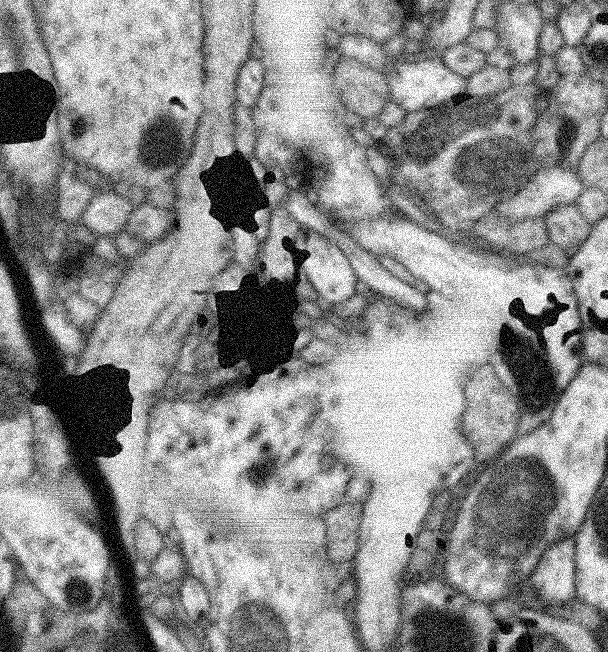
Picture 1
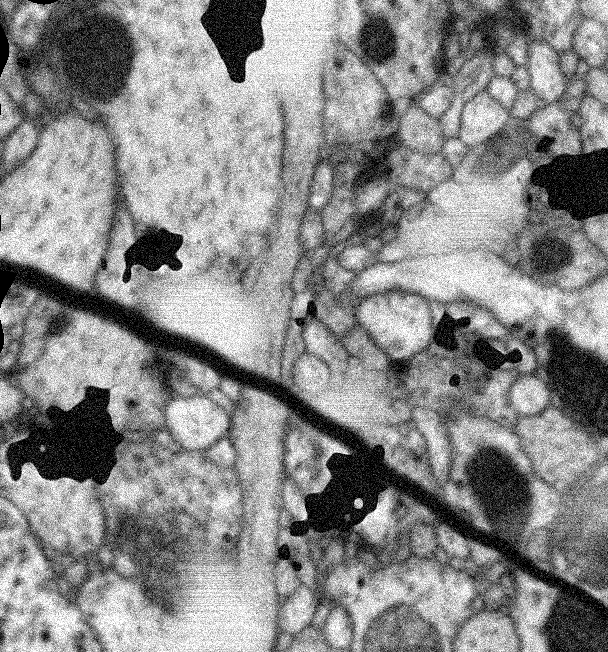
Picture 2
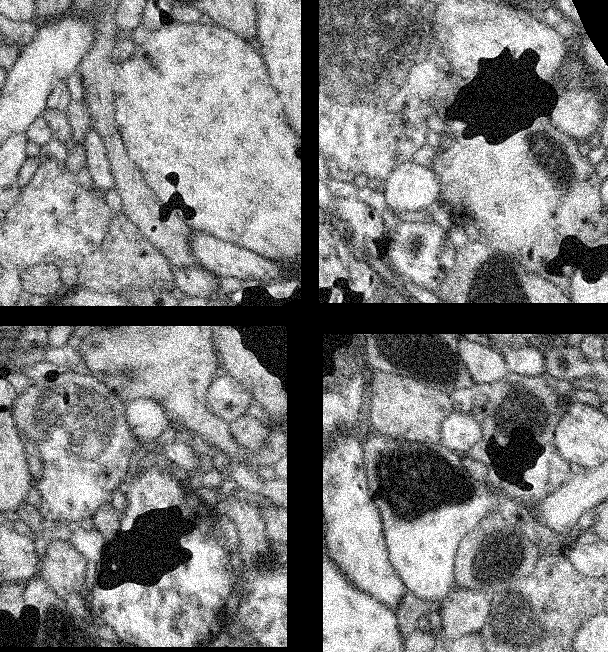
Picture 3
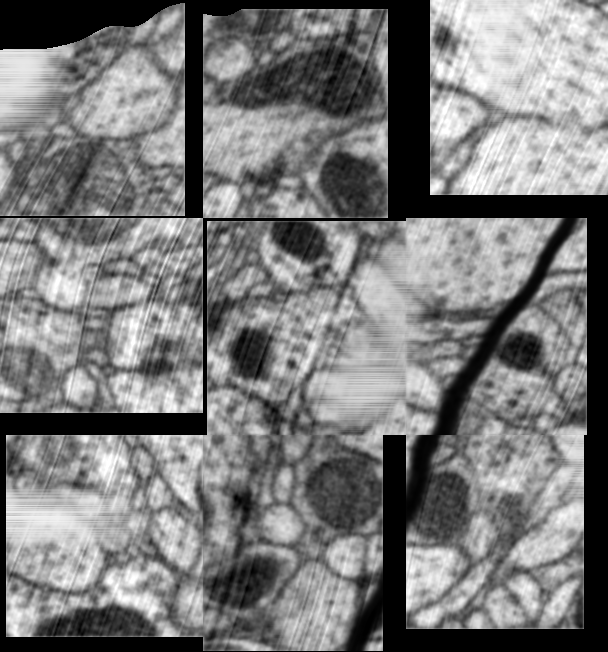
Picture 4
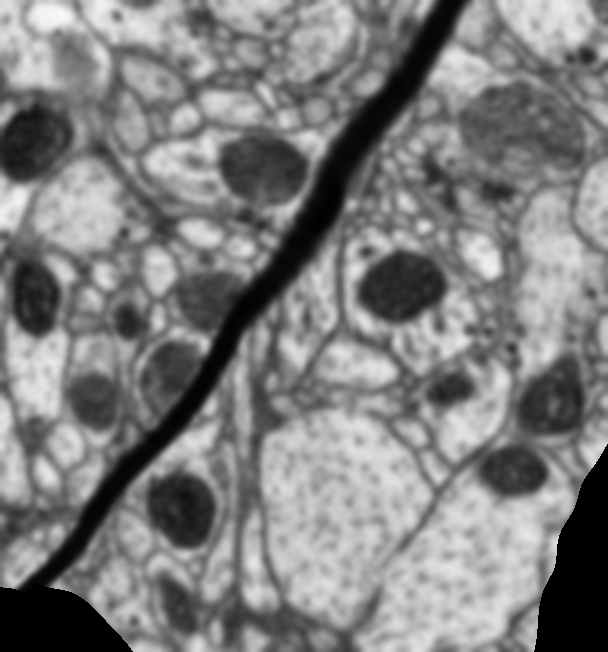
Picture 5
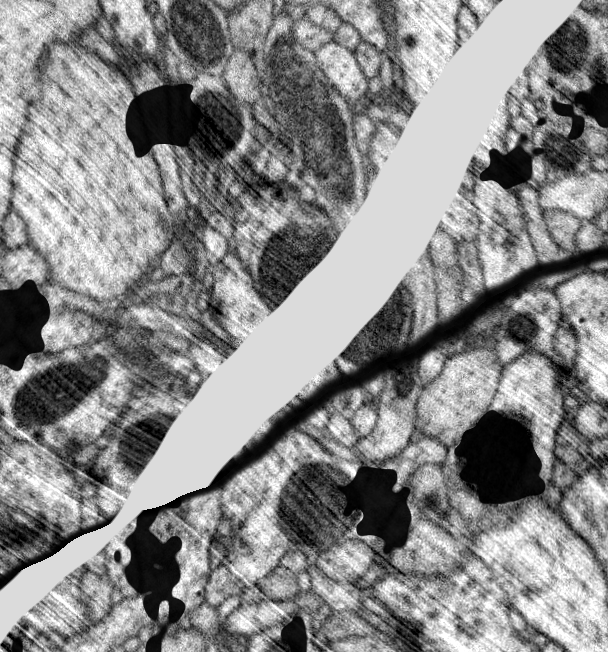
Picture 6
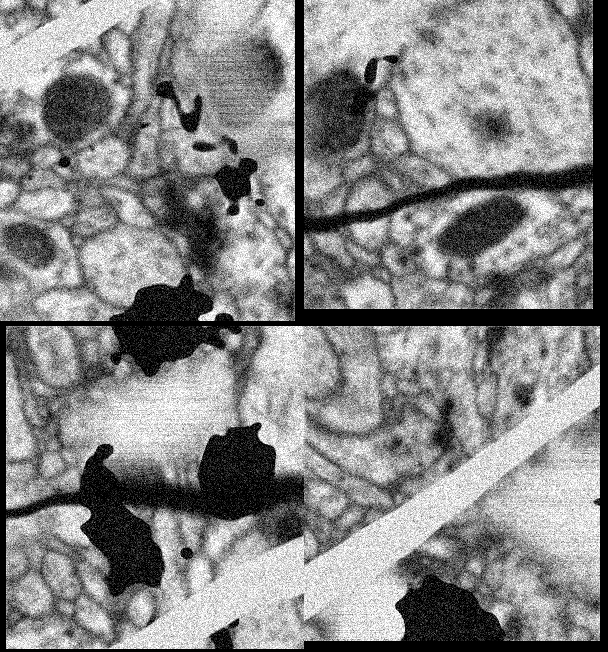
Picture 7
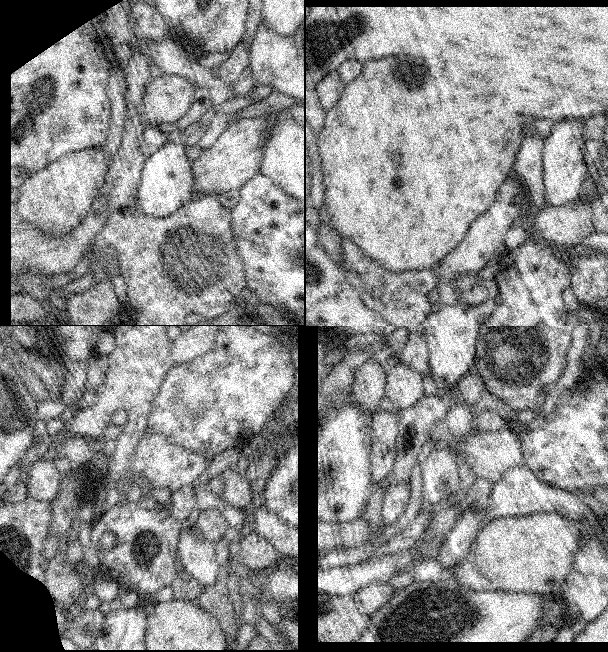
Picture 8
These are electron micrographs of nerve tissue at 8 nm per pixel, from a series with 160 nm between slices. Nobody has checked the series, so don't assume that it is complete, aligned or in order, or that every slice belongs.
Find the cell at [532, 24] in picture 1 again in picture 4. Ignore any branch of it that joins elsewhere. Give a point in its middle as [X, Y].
[559, 532]

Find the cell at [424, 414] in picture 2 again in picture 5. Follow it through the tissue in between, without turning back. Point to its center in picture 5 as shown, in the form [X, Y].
[205, 234]

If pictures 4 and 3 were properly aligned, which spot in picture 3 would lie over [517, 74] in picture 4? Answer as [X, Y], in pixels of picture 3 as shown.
[286, 33]

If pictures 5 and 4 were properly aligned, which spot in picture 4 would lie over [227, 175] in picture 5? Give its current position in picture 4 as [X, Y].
[218, 537]

